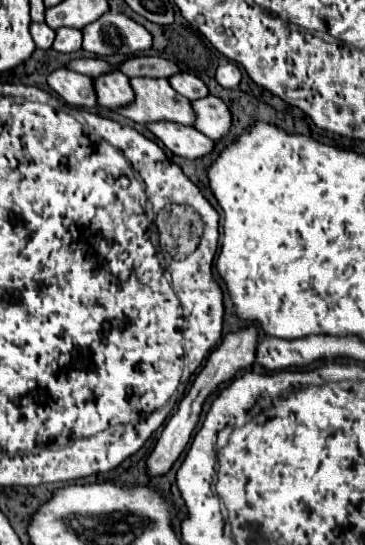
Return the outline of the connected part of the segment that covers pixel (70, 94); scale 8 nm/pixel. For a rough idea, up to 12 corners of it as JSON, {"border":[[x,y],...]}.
{"border":[[69,68],[47,84],[71,106],[97,106],[93,78]]}

